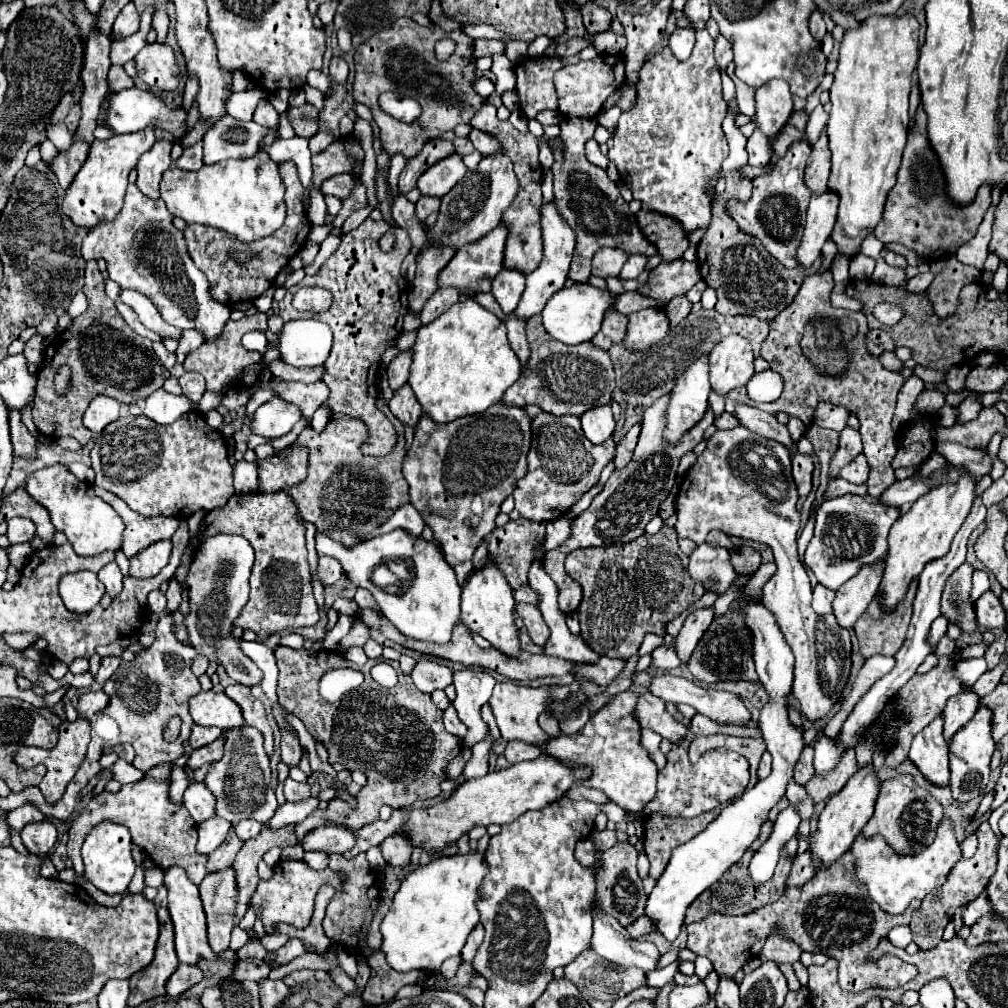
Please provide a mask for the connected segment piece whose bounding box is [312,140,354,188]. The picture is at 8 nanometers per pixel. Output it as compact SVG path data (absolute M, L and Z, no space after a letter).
M336 140L330 144L324 152L312 156L312 166L314 166L314 186L320 188L320 184L334 176L334 174L344 174L350 172L354 166L354 160L344 152L344 142Z

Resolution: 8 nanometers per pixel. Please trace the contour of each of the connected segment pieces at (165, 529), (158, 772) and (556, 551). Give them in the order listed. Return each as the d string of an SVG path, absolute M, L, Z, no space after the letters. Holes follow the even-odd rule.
M94 486L94 492L104 502L108 502L126 524L124 548L122 548L126 558L134 558L142 548L148 548L150 544L156 544L158 540L170 540L172 534L178 530L178 524L180 524L178 518L166 518L166 516L158 516L152 520L142 518L140 514L130 510L124 500L118 500L118 496L106 492L104 488Z
M160 764L146 772L146 778L136 784L126 784L118 794L102 792L90 800L90 804L72 820L68 830L68 858L74 862L74 870L82 872L82 860L80 860L80 848L84 842L84 836L90 834L90 830L100 824L102 820L110 820L116 824L122 824L130 830L132 842L140 846L150 860L154 860L160 868L168 866L182 866L188 872L188 878L194 884L200 884L206 876L206 856L196 852L196 840L198 840L197 824L190 817L183 804L172 804L168 798L170 788L170 770L174 764Z
M670 394L660 396L650 408L646 408L640 440L638 440L638 446L636 446L634 456L628 462L628 466L622 470L614 470L612 476L608 478L608 482L604 484L602 492L594 496L592 504L572 520L570 538L564 544L560 544L558 548L552 548L544 554L542 564L544 564L546 574L550 578L554 578L554 582L558 586L558 604L564 614L576 612L576 608L580 606L580 600L582 600L582 588L576 580L572 580L566 574L564 558L570 552L580 550L580 548L590 548L590 546L606 548L612 544L628 544L628 542L636 540L638 536L642 536L646 524L658 514L662 500L666 500L666 496L670 494L670 490L674 486L676 468L678 468L680 458L702 442L704 430L708 426L712 426L712 422L714 422L714 412L708 406L702 422L698 422L694 428L690 428L690 432L686 432L686 436L682 436L682 440L678 444L674 444L674 446L666 444L666 440L662 436L662 428L666 426L668 402L670 402ZM618 526L620 526L620 532L614 532Z

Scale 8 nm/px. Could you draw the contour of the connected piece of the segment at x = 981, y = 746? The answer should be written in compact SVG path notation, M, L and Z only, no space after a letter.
M978 708L976 716L966 724L950 742L950 790L956 802L970 802L984 794L990 776L990 758L994 754L992 732L992 712L988 708Z

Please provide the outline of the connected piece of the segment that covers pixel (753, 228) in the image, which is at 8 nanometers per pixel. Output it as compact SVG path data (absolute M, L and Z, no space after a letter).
M798 142L790 146L788 154L776 162L770 174L752 180L754 190L746 202L738 198L730 198L724 202L726 214L732 214L738 226L752 238L758 238L764 244L764 248L786 268L796 266L796 248L802 240L806 210L810 202L810 190L804 184L804 168L808 156L810 156L808 142Z

